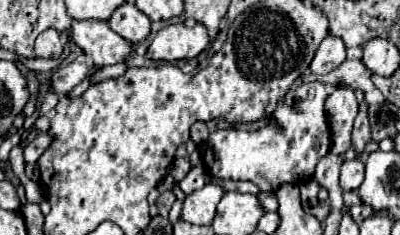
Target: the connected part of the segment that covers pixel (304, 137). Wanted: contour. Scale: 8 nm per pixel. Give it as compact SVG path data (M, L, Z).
M303 83L299 89L289 91L273 113L275 125L269 123L257 131L243 129L223 129L213 131L207 141L203 155L205 167L211 177L251 181L259 185L261 191L277 191L281 185L303 185L313 177L315 165L323 155L329 153L329 125L325 117L325 99L331 87L323 83Z

